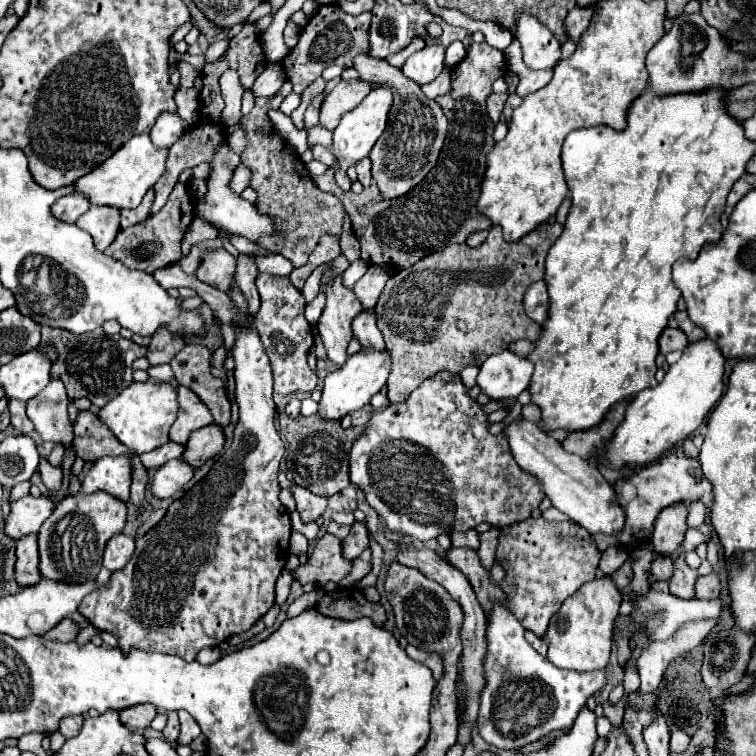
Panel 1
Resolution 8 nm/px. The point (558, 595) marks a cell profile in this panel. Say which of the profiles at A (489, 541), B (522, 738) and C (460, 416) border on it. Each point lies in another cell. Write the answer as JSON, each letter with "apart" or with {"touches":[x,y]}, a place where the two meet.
{"A":{"touches":[496,541]},"B":{"touches":[514,616]},"C":{"touches":[515,522]}}

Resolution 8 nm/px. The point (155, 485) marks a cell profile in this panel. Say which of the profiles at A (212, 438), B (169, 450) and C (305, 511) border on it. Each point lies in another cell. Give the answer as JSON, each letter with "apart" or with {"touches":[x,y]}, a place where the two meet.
{"A":{"touches":[187,464]},"B":{"touches":[167,462]},"C":"apart"}

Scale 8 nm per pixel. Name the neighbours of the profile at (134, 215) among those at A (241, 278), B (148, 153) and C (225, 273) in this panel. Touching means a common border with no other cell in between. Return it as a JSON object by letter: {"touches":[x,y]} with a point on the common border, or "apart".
{"A":"apart","B":{"touches":[138,204]},"C":"apart"}

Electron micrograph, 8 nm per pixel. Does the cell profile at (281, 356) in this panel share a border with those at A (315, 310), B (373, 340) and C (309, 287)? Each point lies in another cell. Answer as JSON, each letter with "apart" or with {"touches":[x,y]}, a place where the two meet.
{"A":{"touches":[306,317]},"B":"apart","C":{"touches":[303,296]}}

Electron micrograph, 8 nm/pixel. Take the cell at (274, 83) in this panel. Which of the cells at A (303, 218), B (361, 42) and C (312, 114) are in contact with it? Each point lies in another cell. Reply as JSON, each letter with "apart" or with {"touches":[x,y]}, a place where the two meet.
{"A":{"touches":[274,94]},"B":{"touches":[283,70]},"C":"apart"}

